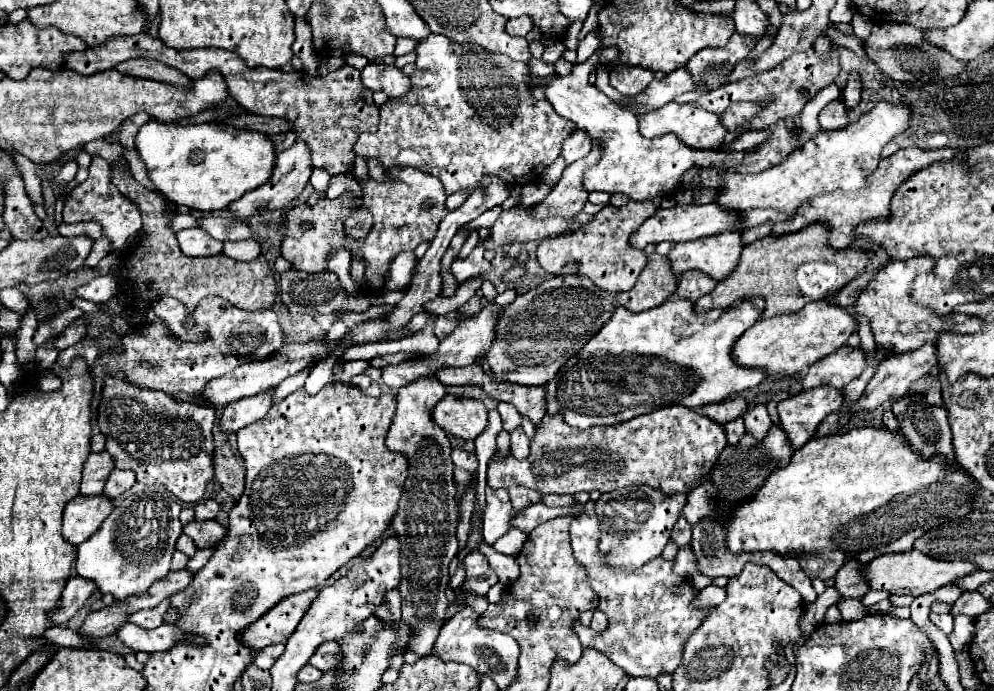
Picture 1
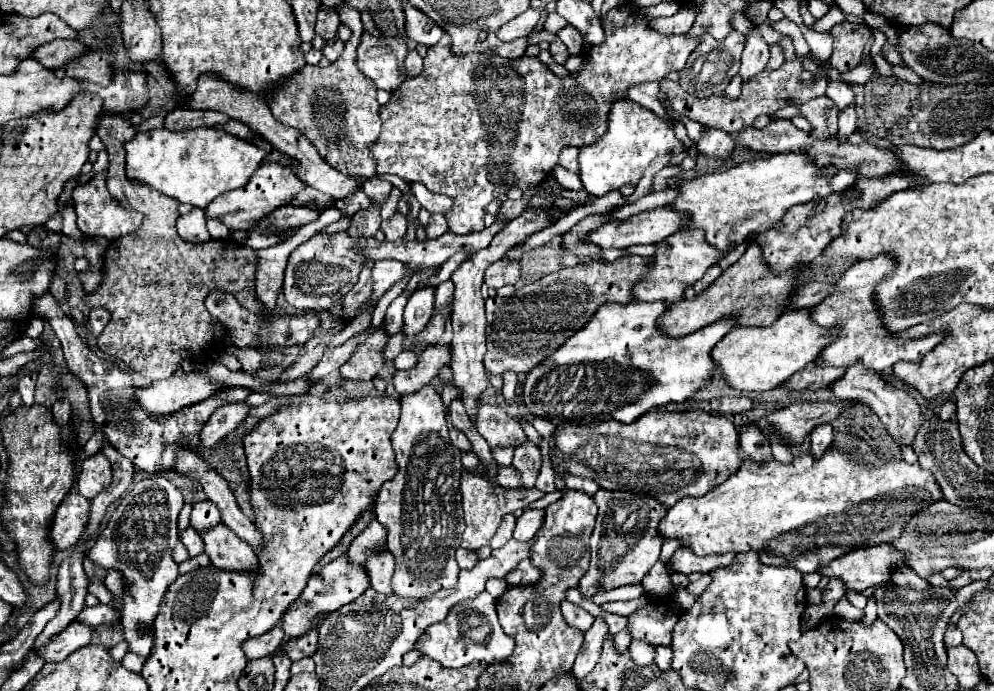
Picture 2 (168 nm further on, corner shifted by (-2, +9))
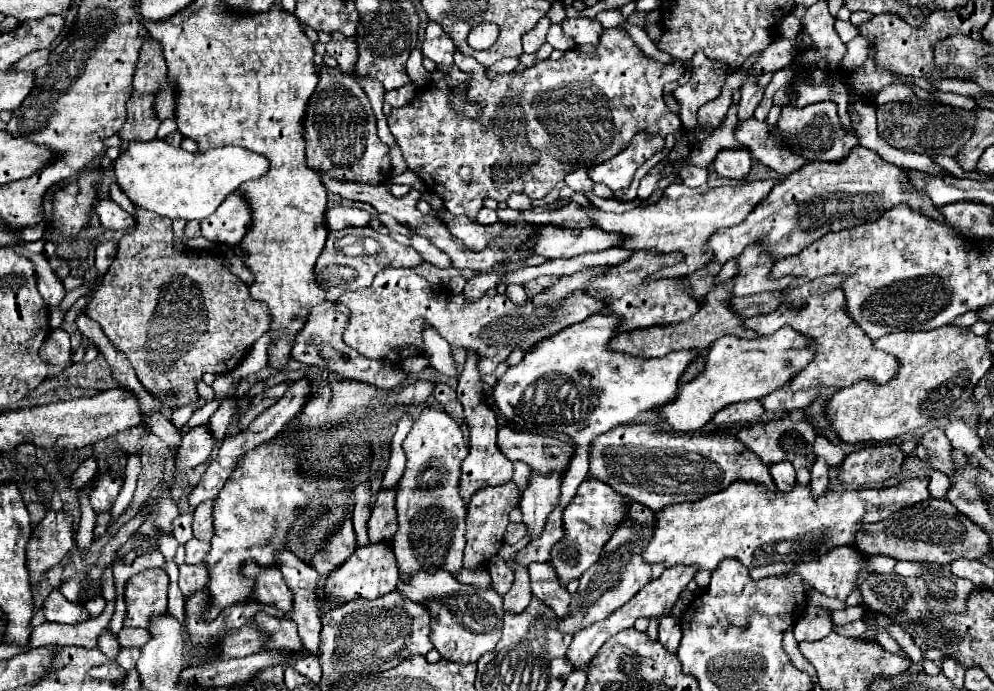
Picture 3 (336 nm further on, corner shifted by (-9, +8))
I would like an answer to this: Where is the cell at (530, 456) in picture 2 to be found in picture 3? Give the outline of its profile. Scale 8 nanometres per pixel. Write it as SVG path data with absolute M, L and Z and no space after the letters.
M531 470L529 484L523 490L519 504L523 512L523 522L529 526L531 538L539 536L545 518L555 508L559 498L559 486L561 486L561 476L557 476L557 472L549 472L549 476L541 476L541 472Z

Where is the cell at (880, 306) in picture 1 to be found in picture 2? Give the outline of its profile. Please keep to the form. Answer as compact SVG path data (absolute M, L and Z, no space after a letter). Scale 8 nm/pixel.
M886 255L866 259L866 261L856 261L850 269L846 269L840 275L832 293L822 303L810 307L810 317L818 325L826 329L838 329L838 335L834 337L834 341L820 351L816 359L818 365L848 369L854 363L862 363L864 367L880 373L898 361L920 363L922 357L942 341L942 335L928 335L926 339L916 339L916 341L894 339L894 335L882 327L882 321L874 311L872 287L878 285L878 279L886 275L890 267L894 267L894 259L886 259Z

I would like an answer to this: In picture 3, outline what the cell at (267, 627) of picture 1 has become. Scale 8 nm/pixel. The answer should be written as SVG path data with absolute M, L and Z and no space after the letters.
M369 544L359 546L345 564L337 566L333 572L325 576L323 582L323 596L325 604L321 604L321 612L329 612L333 608L341 608L343 604L349 604L353 600L373 600L377 596L385 596L387 592L393 592L399 582L399 572L395 566L395 556L389 544Z

